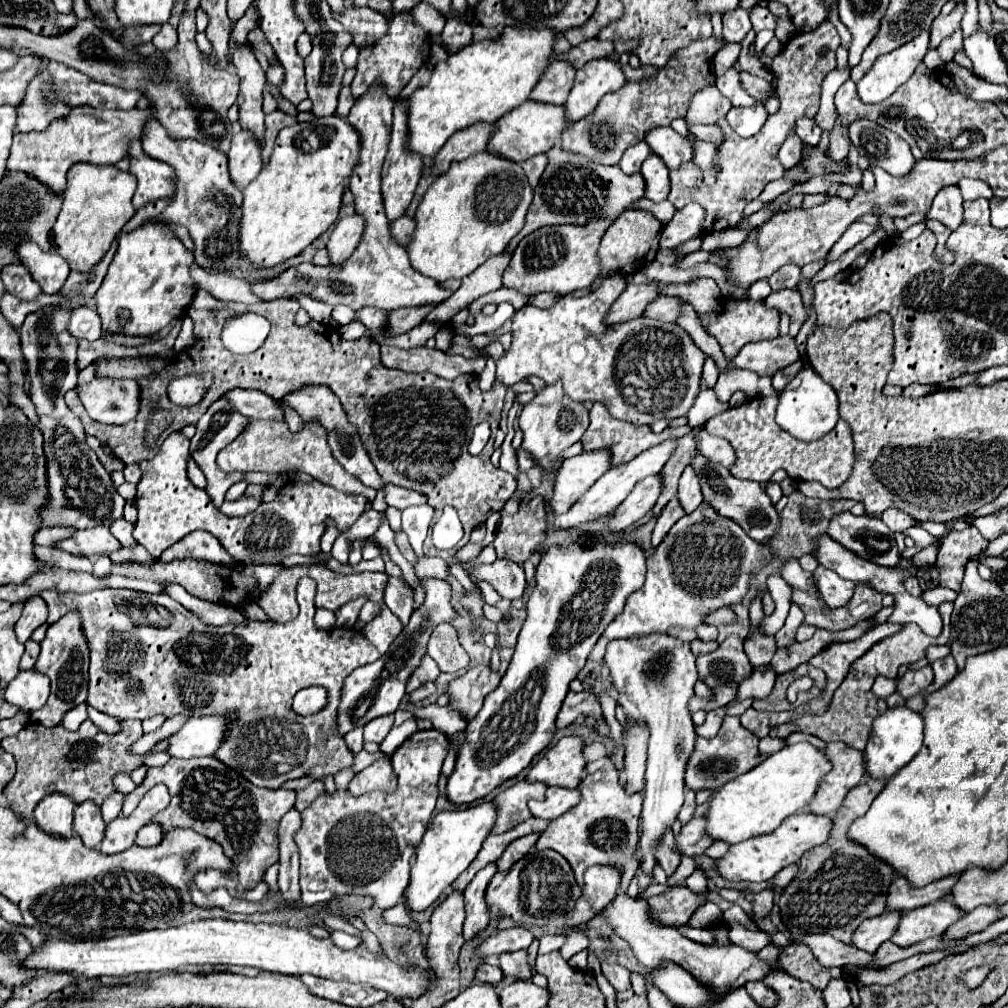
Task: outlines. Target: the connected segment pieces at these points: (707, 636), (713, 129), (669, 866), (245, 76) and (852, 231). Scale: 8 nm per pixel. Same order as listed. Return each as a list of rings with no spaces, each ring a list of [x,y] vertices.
[[[701,625],[695,629],[698,637],[705,642],[716,641],[718,629],[712,625]]]
[[[687,122],[687,127],[690,133],[695,134],[698,139],[707,142],[712,142],[715,145],[720,145],[724,139],[721,129],[716,125],[695,125]]]
[[[666,828],[664,836],[658,840],[656,844],[656,860],[660,862],[660,866],[666,870],[666,874],[674,874],[674,870],[678,868],[680,864],[680,856],[676,854],[674,850],[674,834],[672,834],[672,828]]]
[[[248,44],[234,50],[234,68],[240,76],[240,92],[236,106],[240,110],[242,130],[252,132],[258,144],[264,144],[264,112],[262,112],[262,90],[266,84],[266,74],[262,72],[254,52]]]
[[[854,222],[846,232],[844,236],[838,240],[838,244],[832,248],[832,252],[828,254],[828,260],[836,260],[838,256],[842,256],[846,250],[854,248],[858,242],[862,242],[864,238],[868,238],[872,232],[876,230],[876,226],[870,226],[870,224],[864,224],[864,222]]]

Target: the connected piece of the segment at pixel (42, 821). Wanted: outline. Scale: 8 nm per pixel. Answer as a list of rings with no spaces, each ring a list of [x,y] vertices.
[[[46,796],[34,810],[36,826],[56,838],[72,838],[72,812],[76,804],[68,796]]]

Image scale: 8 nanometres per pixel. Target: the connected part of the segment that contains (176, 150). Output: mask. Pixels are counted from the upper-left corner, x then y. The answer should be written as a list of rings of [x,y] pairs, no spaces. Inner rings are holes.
[[[154,118],[148,120],[148,124],[144,126],[140,140],[142,140],[144,152],[150,158],[166,162],[174,168],[176,192],[172,198],[160,198],[138,208],[136,214],[130,218],[130,222],[124,226],[124,230],[134,230],[148,220],[160,220],[172,226],[186,226],[196,244],[196,250],[194,250],[196,264],[200,264],[204,270],[218,274],[222,272],[222,268],[228,268],[230,264],[240,262],[240,256],[236,256],[236,248],[238,248],[238,230],[240,230],[242,192],[230,184],[226,154],[208,144],[200,144],[192,138],[186,138],[186,140],[170,138],[166,128]],[[188,184],[194,184],[196,192],[192,192],[192,188],[180,190],[180,186],[188,186]]]

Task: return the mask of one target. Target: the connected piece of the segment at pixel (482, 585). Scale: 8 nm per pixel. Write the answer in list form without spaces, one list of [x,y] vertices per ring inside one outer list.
[[[480,581],[477,585],[481,589],[485,601],[491,606],[496,606],[501,597],[494,588],[485,581]]]

